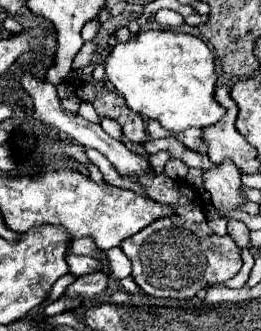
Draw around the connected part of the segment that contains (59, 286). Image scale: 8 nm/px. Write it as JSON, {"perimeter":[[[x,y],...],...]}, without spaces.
{"perimeter":[[[65,274],[65,276],[61,276],[61,278],[53,284],[53,288],[51,288],[51,292],[49,292],[49,298],[43,302],[43,306],[47,306],[49,302],[55,302],[55,300],[65,292],[65,288],[67,288],[73,280],[75,280],[73,274]]]}

